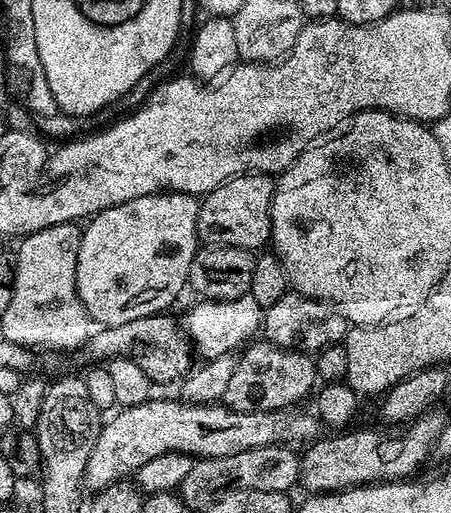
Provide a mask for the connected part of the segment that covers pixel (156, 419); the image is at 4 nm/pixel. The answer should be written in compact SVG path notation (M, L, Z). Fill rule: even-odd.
M150 399L135 407L118 408L113 415L114 417L110 421L108 418L102 424L94 450L91 451L91 457L87 461L84 484L88 488L90 485L93 491L103 490L108 485L115 484L116 481L136 474L137 469L143 467L143 463L151 463L151 459L164 453L187 453L194 459L239 455L239 451L247 451L255 447L294 443L293 441L312 443L323 433L321 418L317 416L316 412L309 410L308 413L305 407L272 409L271 411L235 411L229 409L224 403L189 405L180 399L174 399L174 401Z

